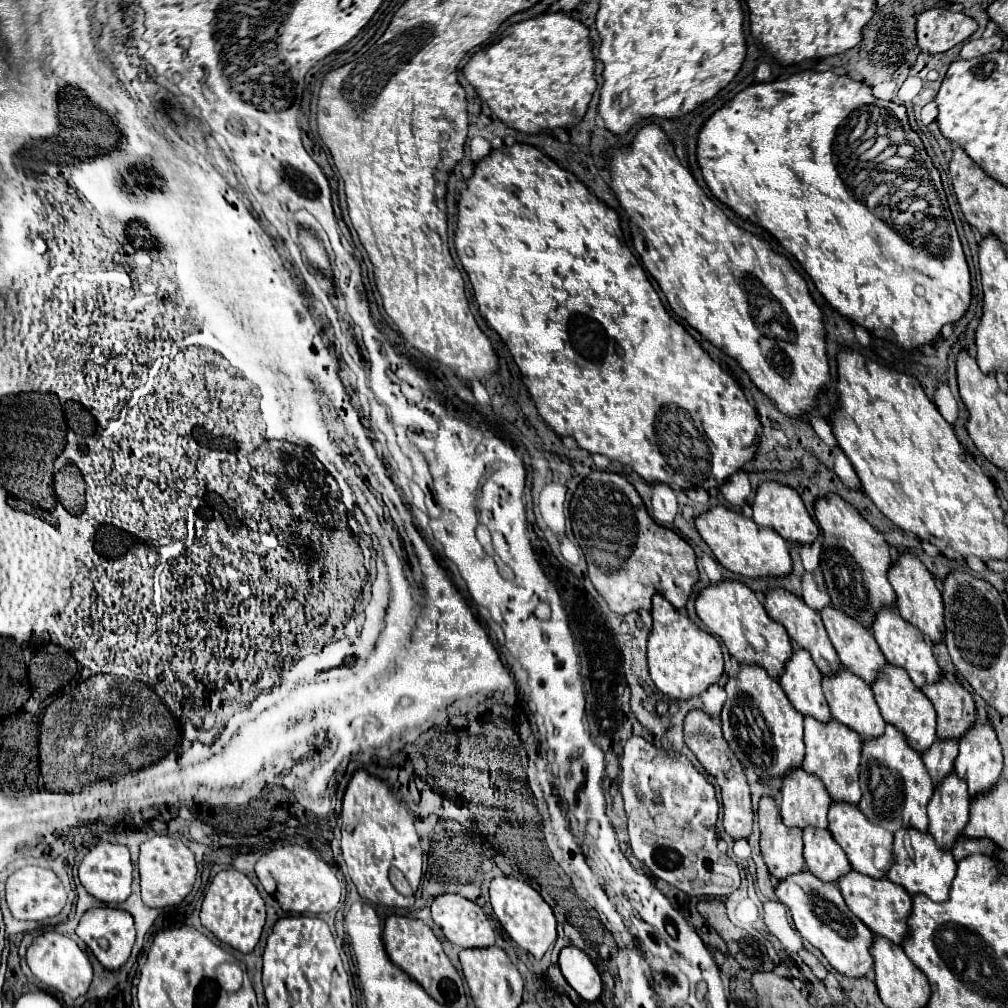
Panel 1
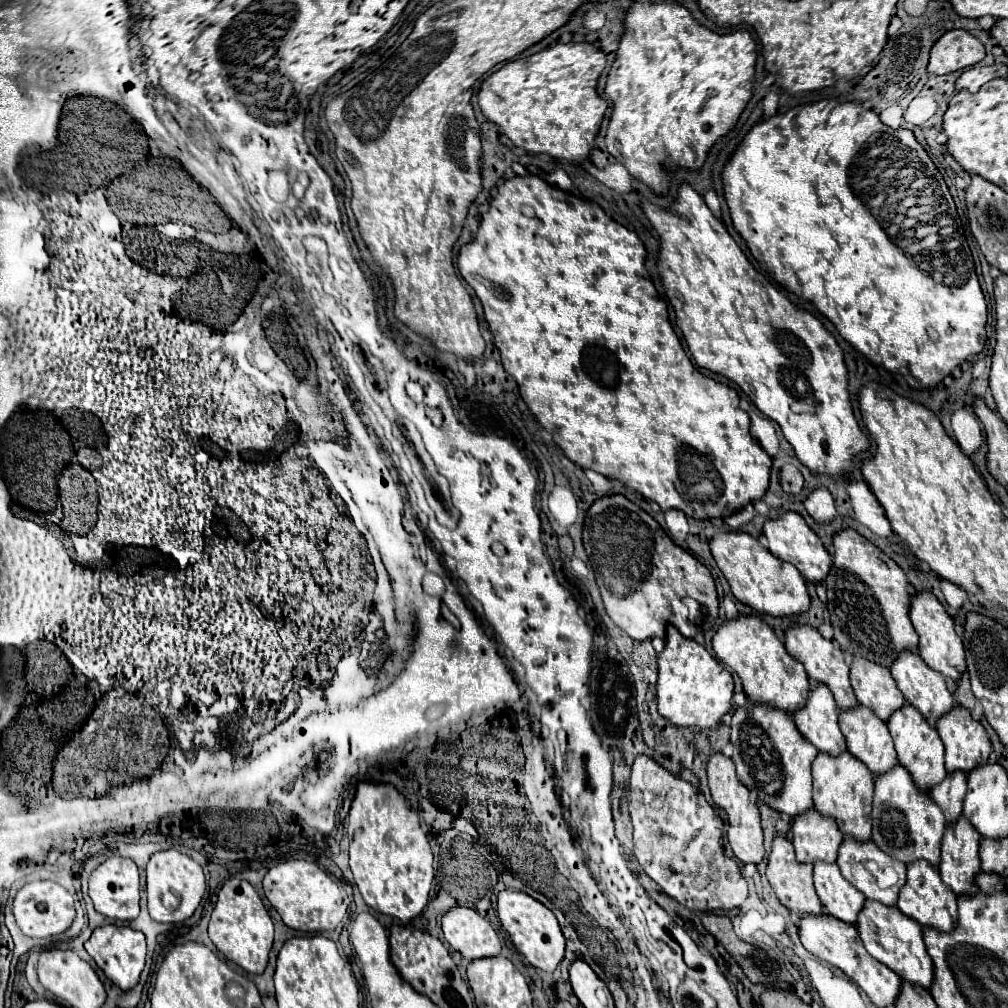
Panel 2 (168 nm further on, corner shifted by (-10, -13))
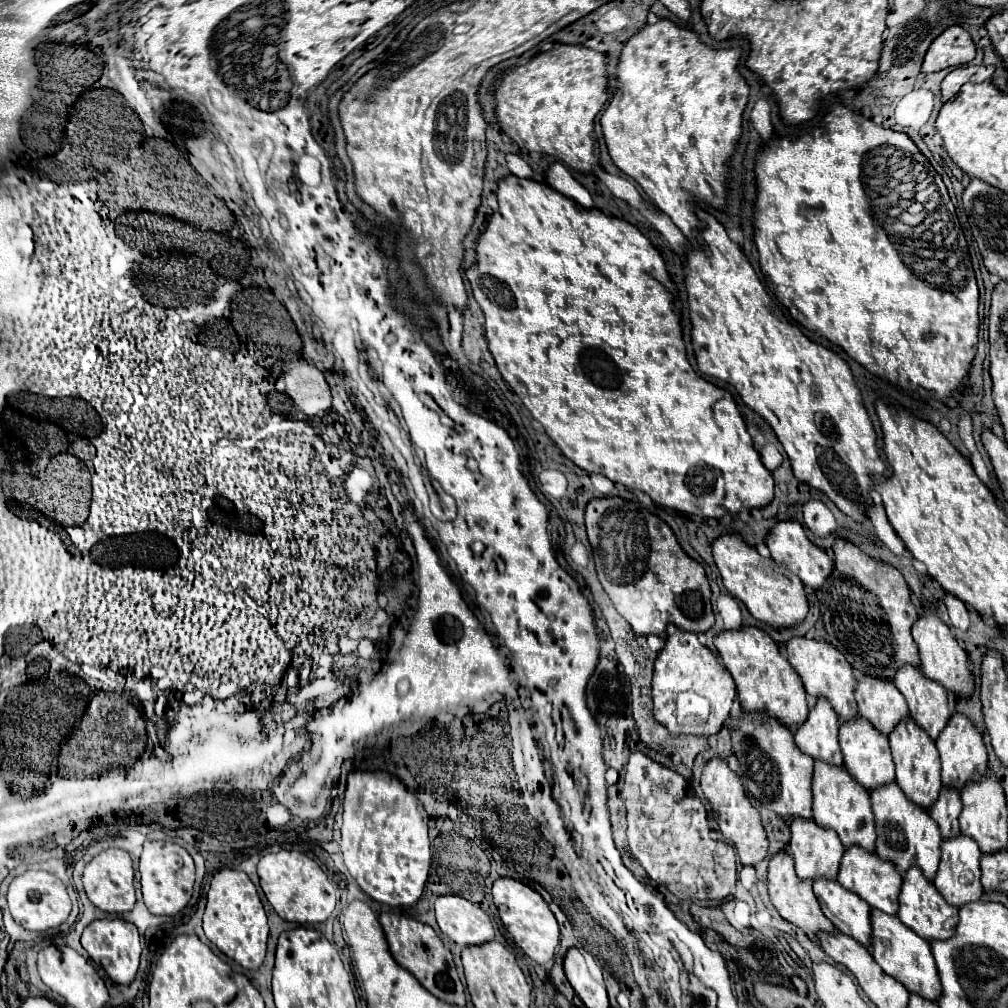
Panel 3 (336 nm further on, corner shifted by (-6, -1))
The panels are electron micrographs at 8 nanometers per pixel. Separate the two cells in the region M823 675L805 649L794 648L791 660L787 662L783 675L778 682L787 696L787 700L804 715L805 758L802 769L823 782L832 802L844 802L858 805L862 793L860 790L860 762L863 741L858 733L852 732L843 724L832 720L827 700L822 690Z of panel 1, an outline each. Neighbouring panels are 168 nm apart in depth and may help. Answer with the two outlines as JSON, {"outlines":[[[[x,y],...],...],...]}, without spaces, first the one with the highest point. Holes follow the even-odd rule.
{"outlines":[[[[795,647],[778,682],[799,714],[814,717],[820,723],[829,723],[832,718],[822,690],[823,677],[810,653]]],[[[804,717],[806,750],[802,769],[823,782],[832,802],[859,804],[862,796],[860,790],[860,762],[863,743],[858,733],[852,732],[852,729],[834,720],[829,721],[829,723],[820,723],[814,717]]]]}

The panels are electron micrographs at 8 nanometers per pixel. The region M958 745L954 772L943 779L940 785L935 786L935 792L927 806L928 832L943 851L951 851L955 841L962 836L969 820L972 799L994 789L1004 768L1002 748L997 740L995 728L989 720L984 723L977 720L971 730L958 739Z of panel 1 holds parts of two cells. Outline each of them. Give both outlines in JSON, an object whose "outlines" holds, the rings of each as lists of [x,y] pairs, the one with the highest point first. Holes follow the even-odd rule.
{"outlines":[[[[977,720],[971,730],[964,737],[958,739],[958,745],[958,755],[954,761],[954,773],[960,780],[965,781],[970,798],[974,799],[994,789],[1003,772],[1004,758],[995,728],[991,726],[991,722],[986,720],[982,723]]],[[[954,772],[935,786],[927,806],[928,832],[939,849],[951,851],[962,836],[969,820],[971,801],[965,781]]]]}

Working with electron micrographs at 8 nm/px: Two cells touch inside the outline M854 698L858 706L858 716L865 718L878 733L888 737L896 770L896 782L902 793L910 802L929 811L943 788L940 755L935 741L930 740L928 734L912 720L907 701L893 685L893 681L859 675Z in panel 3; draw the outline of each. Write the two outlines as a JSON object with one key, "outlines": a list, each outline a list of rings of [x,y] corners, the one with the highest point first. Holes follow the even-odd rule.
{"outlines":[[[[859,675],[854,698],[858,716],[865,718],[872,728],[885,737],[889,737],[900,722],[910,717],[907,701],[893,681]]],[[[911,717],[900,722],[900,725],[888,737],[888,741],[896,770],[897,785],[910,802],[929,811],[943,788],[940,775],[940,755],[935,741],[930,740],[928,734],[919,728]]]]}

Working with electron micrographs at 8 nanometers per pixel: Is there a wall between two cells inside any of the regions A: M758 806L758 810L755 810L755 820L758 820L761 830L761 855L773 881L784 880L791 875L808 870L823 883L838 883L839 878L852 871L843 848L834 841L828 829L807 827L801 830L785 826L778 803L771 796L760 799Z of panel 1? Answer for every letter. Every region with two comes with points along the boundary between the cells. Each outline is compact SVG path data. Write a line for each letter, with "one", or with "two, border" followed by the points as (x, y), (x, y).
A: two, border (802, 830), (802, 855), (806, 869)

